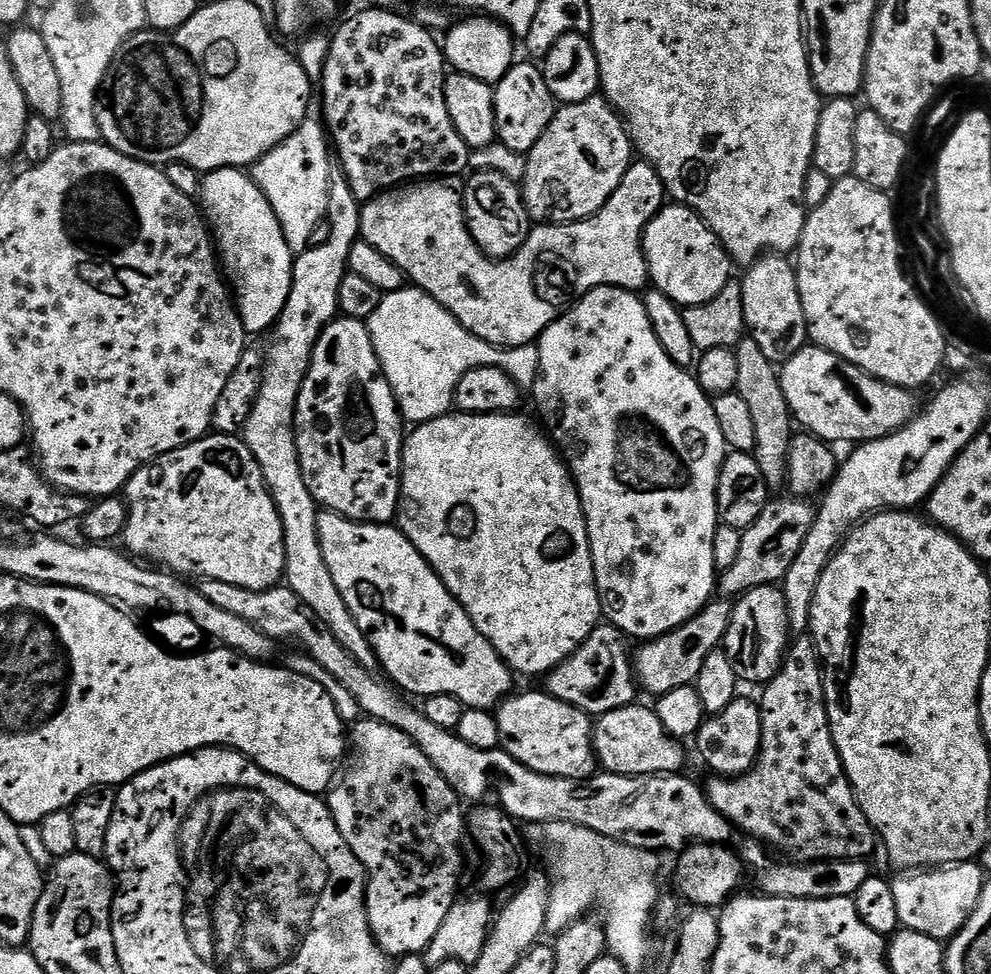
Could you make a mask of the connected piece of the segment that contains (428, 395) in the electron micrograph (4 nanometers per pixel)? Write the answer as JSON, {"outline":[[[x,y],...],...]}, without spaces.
{"outline":[[[405,286],[385,294],[378,310],[370,314],[366,323],[378,354],[380,370],[396,399],[396,407],[400,409],[401,417],[407,423],[409,420],[412,426],[437,420],[439,416],[447,416],[453,411],[456,387],[465,372],[475,368],[499,368],[521,390],[534,387],[540,373],[540,350],[536,344],[521,348],[495,348],[490,342],[482,342],[482,338],[467,332],[442,305],[434,302],[430,294],[415,286]]]}

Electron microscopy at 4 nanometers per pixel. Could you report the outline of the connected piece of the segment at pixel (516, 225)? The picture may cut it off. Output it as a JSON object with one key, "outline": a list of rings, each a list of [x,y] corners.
{"outline":[[[472,172],[467,180],[468,185],[462,188],[464,218],[474,242],[494,260],[513,256],[524,245],[530,231],[521,185],[497,172]]]}

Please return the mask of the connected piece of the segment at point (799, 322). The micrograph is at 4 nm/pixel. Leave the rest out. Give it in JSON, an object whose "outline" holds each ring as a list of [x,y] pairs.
{"outline":[[[765,254],[745,272],[748,273],[742,276],[742,306],[750,339],[758,342],[762,354],[766,354],[772,364],[782,366],[809,343],[808,323],[798,294],[793,261],[780,254]]]}

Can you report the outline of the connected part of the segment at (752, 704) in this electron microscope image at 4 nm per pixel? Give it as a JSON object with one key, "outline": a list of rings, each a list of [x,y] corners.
{"outline":[[[737,698],[726,706],[726,710],[709,715],[694,737],[696,748],[706,767],[720,778],[744,776],[760,757],[762,742],[762,718],[760,705],[755,699]]]}

